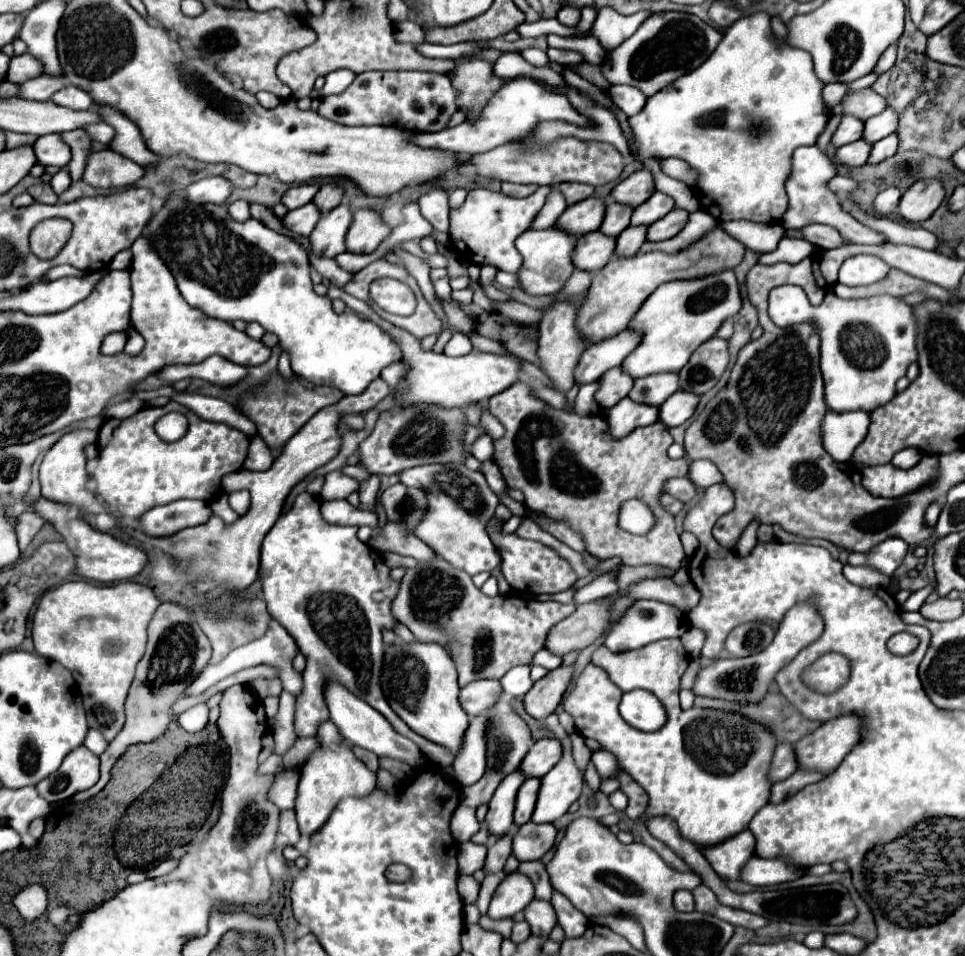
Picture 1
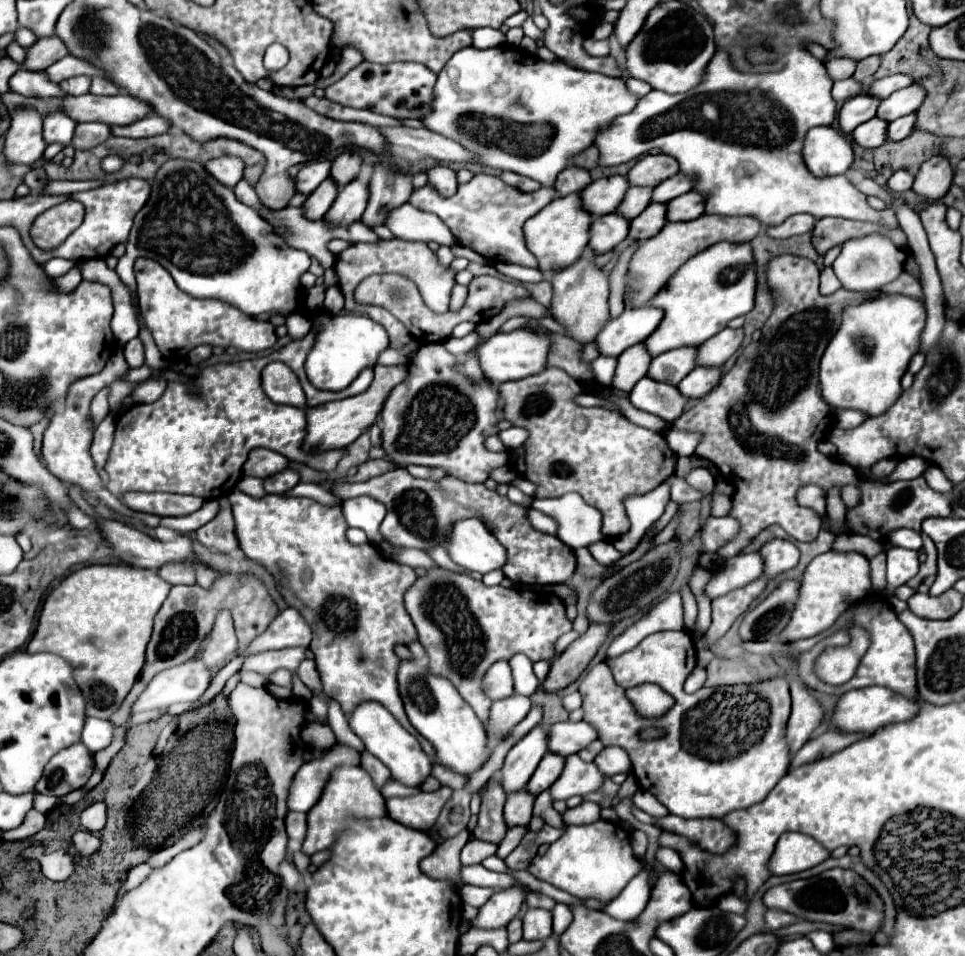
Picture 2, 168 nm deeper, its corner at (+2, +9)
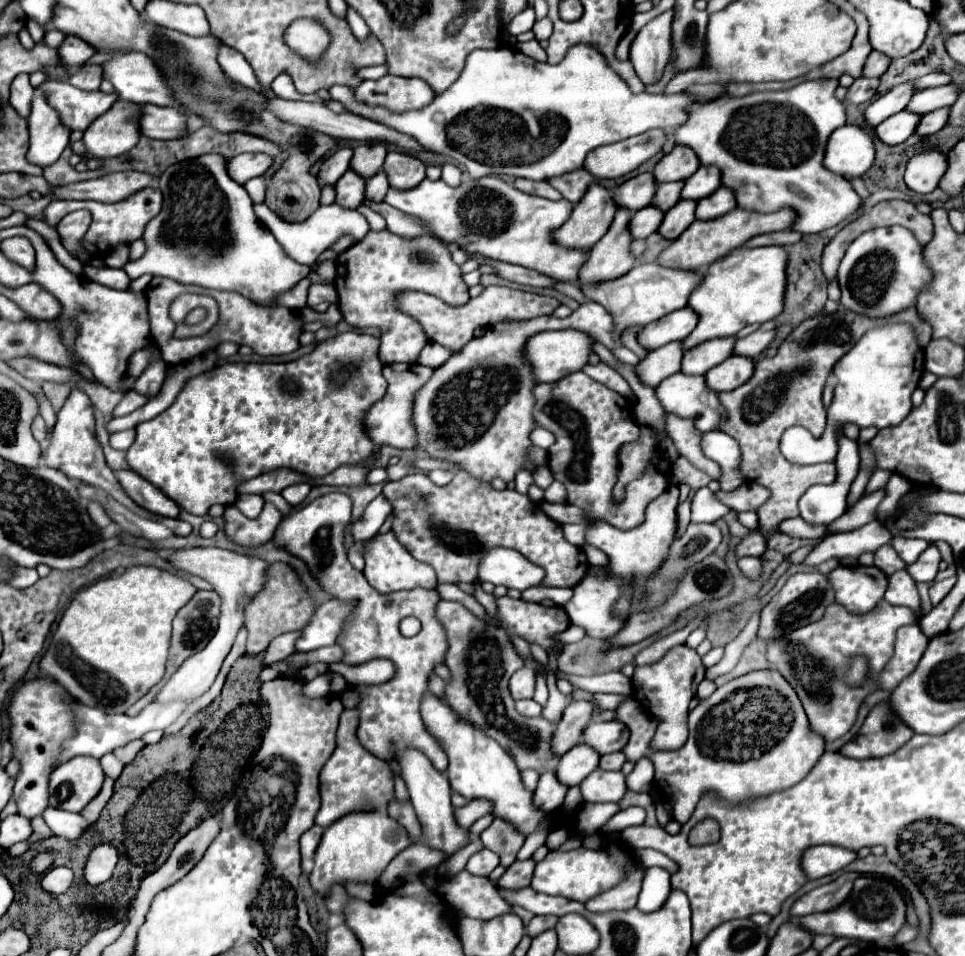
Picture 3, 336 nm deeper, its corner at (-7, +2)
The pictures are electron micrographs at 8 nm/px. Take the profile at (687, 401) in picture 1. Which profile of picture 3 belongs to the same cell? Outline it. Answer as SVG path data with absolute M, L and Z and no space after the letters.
M731 355L717 367L709 369L705 377L707 377L707 385L711 385L711 389L721 393L721 391L737 389L739 385L749 381L753 371L755 371L755 359L743 355Z

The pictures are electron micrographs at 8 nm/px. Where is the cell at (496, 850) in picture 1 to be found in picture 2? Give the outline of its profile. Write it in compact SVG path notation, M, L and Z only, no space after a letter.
M526 790L510 794L508 800L506 800L506 806L504 806L506 826L508 828L528 826L530 818L532 818L532 804L534 804L534 798L530 798L526 794Z

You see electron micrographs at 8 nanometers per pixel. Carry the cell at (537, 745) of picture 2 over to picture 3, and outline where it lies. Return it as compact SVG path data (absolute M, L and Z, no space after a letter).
M571 701L571 705L563 711L563 719L553 737L553 751L557 755L567 753L571 747L581 743L583 731L593 719L593 711L595 703L591 701Z

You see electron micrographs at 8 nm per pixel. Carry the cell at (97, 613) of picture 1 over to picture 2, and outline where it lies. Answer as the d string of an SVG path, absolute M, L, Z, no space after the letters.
M124 564L84 566L68 574L46 596L36 632L28 644L28 652L52 652L66 658L66 662L70 662L70 666L74 668L74 678L86 700L86 714L110 720L110 716L124 702L126 694L130 692L134 680L144 666L144 650L152 634L152 620L168 592L170 584L164 582L154 570L132 568Z

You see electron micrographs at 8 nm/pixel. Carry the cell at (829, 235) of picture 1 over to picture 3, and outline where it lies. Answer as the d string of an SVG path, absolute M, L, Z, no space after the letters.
M785 229L785 231L777 231L777 233L763 233L757 237L751 237L745 247L763 247L763 245L791 245L795 241L799 241L799 237L803 237L799 231L793 229Z

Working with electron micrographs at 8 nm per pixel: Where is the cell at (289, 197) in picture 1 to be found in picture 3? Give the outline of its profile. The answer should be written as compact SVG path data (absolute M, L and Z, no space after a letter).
M341 147L337 149L331 157L327 157L319 169L319 183L321 185L335 185L337 179L349 169L349 163L351 163L351 157L353 157L353 149L351 147Z

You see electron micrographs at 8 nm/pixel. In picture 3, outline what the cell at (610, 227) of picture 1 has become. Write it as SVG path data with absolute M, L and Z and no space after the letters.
M675 181L675 183L659 183L657 193L653 203L659 205L663 211L669 211L679 199L681 199L681 189L683 189L683 181Z

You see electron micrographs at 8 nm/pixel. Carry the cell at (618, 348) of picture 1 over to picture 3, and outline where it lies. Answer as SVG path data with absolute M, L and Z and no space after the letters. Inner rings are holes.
M683 307L679 311L673 311L659 321L653 321L651 325L643 327L643 333L639 333L637 341L647 349L657 349L661 345L667 345L671 341L683 341L699 323L699 315L691 307ZM659 341L659 343L651 343ZM667 341L667 343L663 343Z

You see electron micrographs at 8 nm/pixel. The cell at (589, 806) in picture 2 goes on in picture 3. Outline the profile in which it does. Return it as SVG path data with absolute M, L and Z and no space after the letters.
M555 829L555 831L549 833L549 837L547 837L547 841L545 841L545 847L547 847L549 851L555 851L555 849L559 849L559 845L563 845L567 839L569 839L569 831L567 831L567 829Z

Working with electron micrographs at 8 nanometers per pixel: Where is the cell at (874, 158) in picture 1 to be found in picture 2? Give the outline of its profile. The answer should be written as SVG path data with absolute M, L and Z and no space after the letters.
M908 114L908 116L902 116L894 122L888 124L888 130L886 130L886 140L888 142L900 142L904 140L914 128L914 114Z

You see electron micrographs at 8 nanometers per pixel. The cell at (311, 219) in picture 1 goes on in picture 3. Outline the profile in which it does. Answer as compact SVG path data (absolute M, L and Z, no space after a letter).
M349 169L337 183L335 183L335 189L337 189L337 199L335 203L337 205L343 205L345 209L355 209L357 205L363 203L365 199L365 183L367 179L357 175L353 169Z

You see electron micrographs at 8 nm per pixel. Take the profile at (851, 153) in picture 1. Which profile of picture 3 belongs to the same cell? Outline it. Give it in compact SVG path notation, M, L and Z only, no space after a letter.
M899 111L887 121L883 121L881 125L877 125L877 135L887 145L899 145L909 135L915 133L919 121L921 121L921 115L911 113L911 111Z

